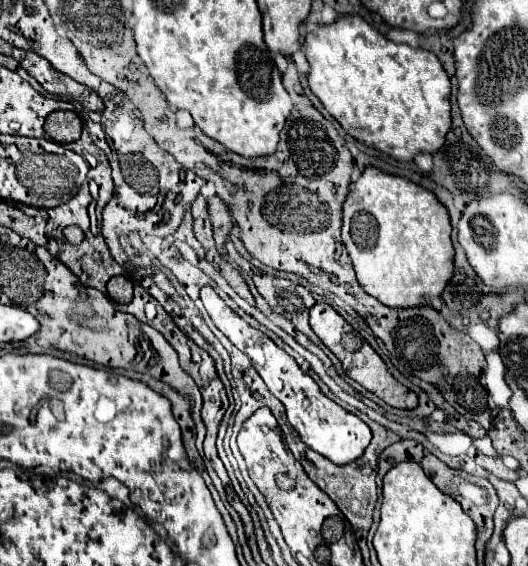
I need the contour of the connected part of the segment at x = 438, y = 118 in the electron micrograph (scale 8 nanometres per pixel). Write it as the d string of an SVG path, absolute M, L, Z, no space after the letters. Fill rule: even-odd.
M341 16L331 24L319 24L317 32L305 36L305 56L311 66L307 80L311 92L323 102L325 110L355 140L379 148L397 160L413 160L417 152L437 152L451 128L449 94L451 84L439 58L423 48L395 44L371 28L361 16Z

